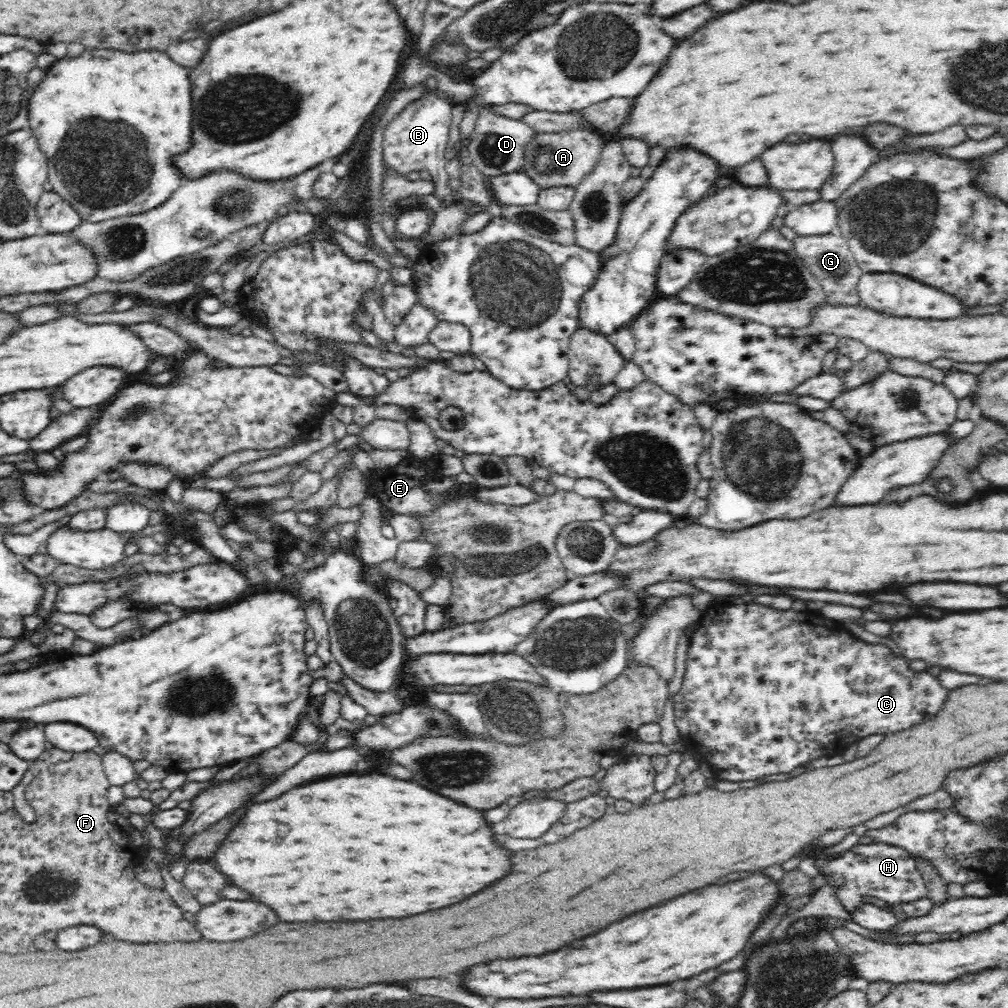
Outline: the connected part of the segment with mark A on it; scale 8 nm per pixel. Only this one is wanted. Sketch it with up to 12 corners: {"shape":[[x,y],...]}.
{"shape":[[593,130],[540,133],[530,169],[546,189],[575,187],[605,145]]}

